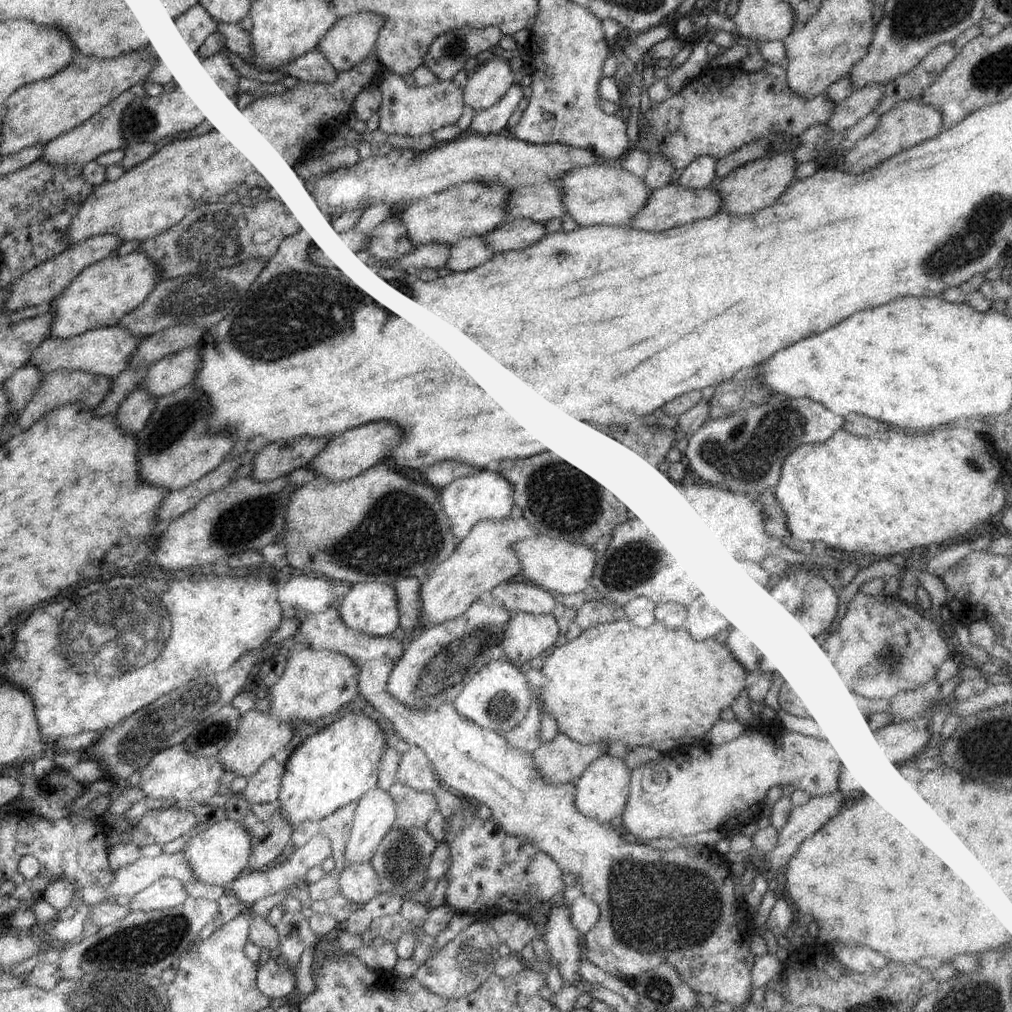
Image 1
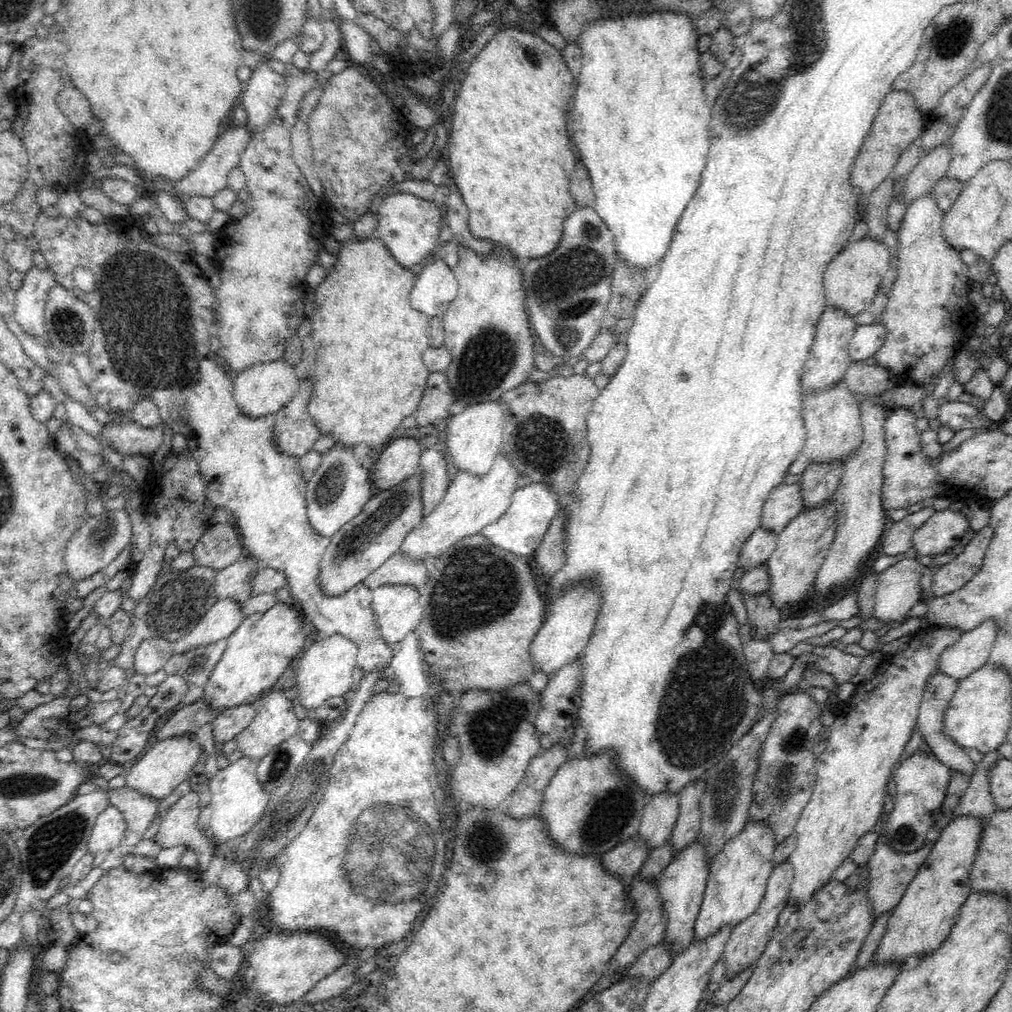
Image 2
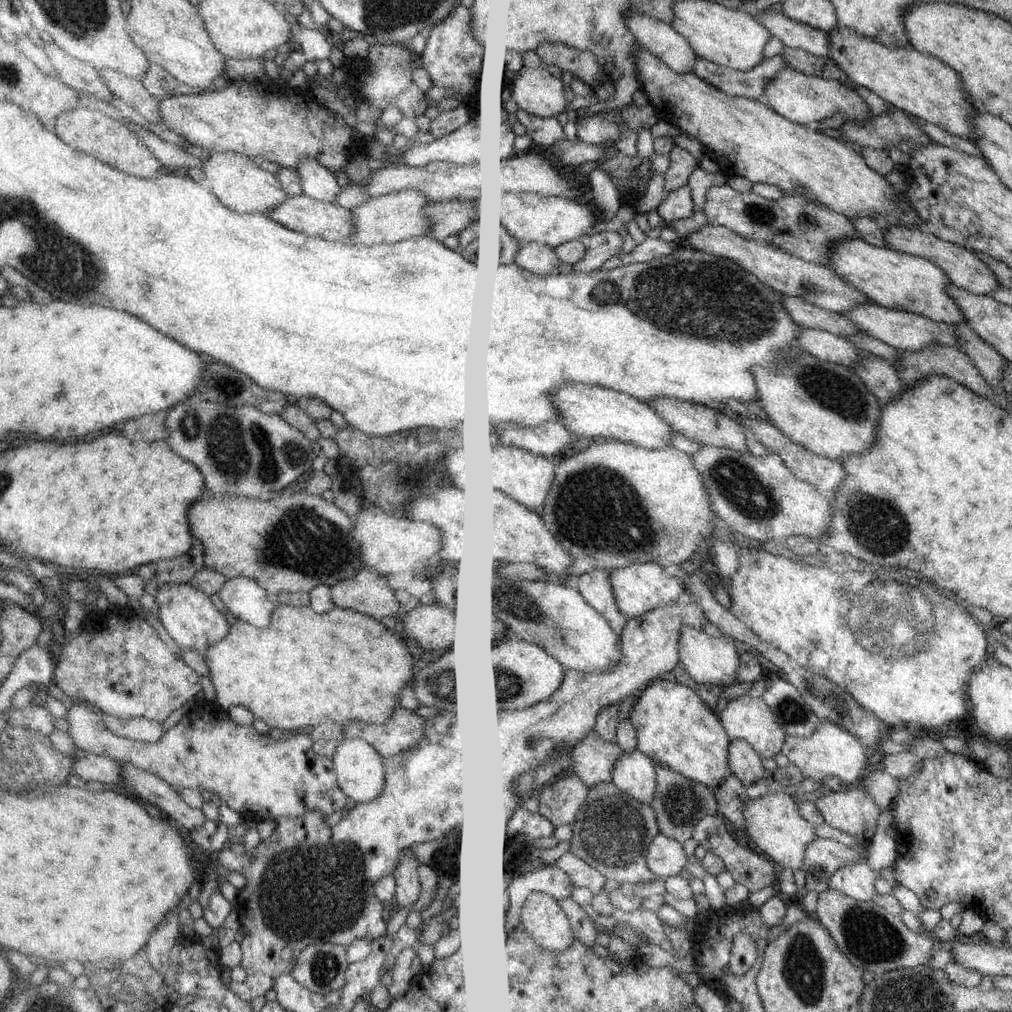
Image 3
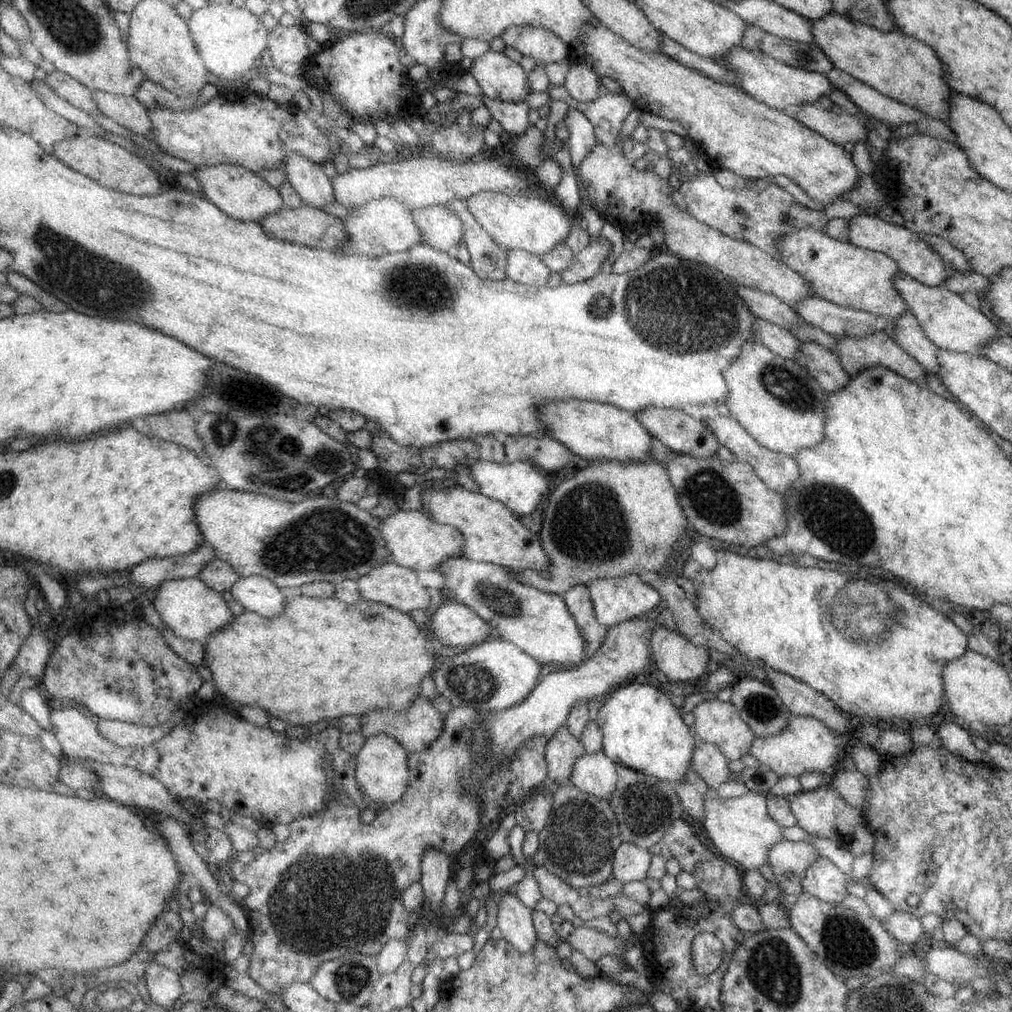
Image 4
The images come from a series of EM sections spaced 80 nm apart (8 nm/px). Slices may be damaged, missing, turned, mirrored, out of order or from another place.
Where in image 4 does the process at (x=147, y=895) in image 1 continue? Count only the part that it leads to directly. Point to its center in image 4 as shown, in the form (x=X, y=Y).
(x=825, y=881)

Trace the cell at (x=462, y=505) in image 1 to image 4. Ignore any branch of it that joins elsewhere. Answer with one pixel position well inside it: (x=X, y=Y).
(x=524, y=488)

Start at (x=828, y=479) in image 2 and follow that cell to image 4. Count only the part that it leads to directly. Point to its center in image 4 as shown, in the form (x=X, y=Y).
(x=442, y=229)

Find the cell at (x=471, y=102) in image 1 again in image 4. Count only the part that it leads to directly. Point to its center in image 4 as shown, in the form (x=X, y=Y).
(x=502, y=78)

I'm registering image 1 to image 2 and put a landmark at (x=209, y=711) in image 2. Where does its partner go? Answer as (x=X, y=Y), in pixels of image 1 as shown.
(x=287, y=806)

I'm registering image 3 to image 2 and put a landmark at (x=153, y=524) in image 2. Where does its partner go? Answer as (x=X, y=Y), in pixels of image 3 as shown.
(x=530, y=870)

